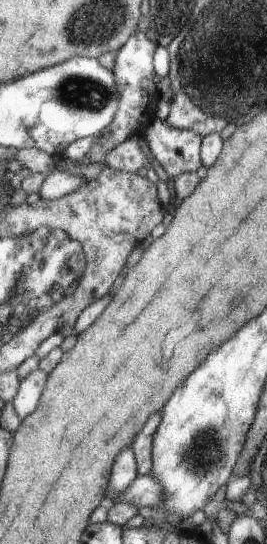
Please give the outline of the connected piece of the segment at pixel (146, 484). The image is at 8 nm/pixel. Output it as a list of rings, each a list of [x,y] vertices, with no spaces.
[[[149,475],[136,476],[129,481],[126,489],[113,497],[111,503],[125,502],[138,509],[139,507],[159,504],[162,496],[162,486],[158,480],[152,479]]]

